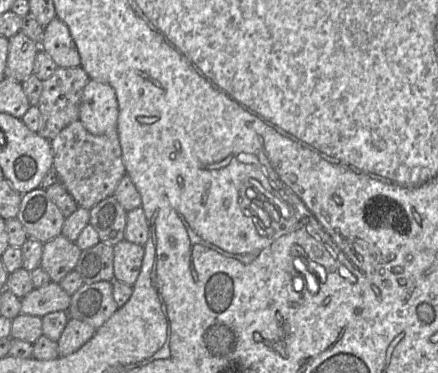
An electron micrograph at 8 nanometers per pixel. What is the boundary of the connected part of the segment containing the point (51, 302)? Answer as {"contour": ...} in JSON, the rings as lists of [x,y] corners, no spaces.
{"contour":[[[51,281],[43,287],[34,288],[21,298],[21,314],[43,317],[51,312],[67,312],[70,301],[71,296],[62,289],[60,284]]]}

